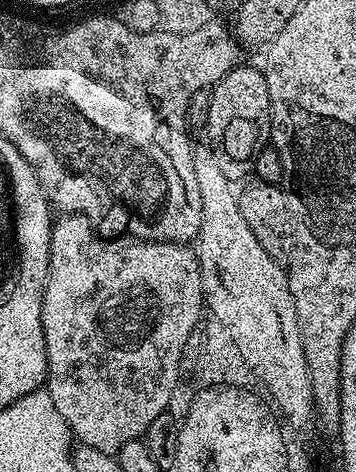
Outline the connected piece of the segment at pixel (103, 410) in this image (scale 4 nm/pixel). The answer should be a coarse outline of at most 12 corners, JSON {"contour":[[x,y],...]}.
{"contour":[[51,229],[45,390],[82,446],[143,439],[201,269]]}

